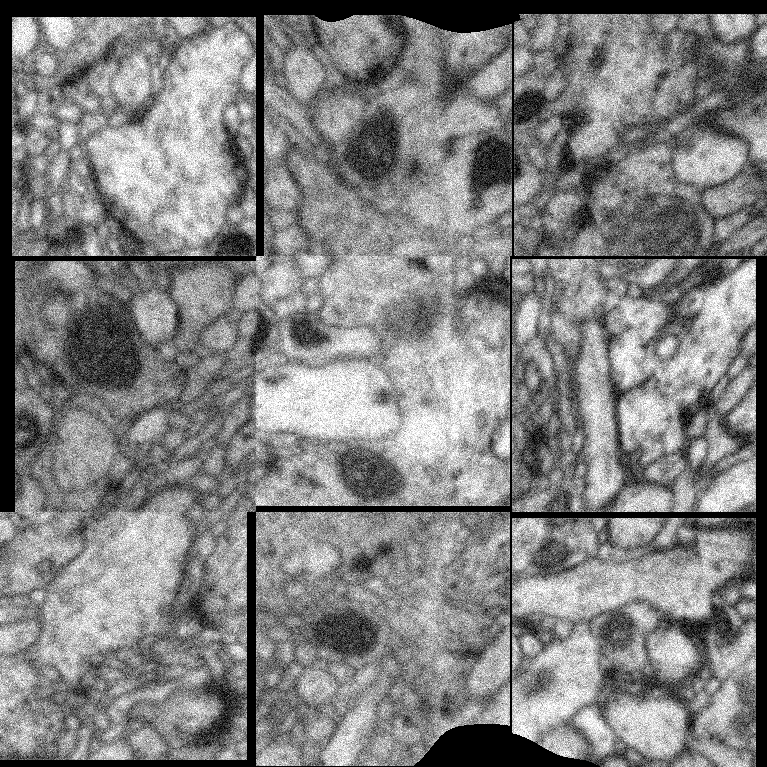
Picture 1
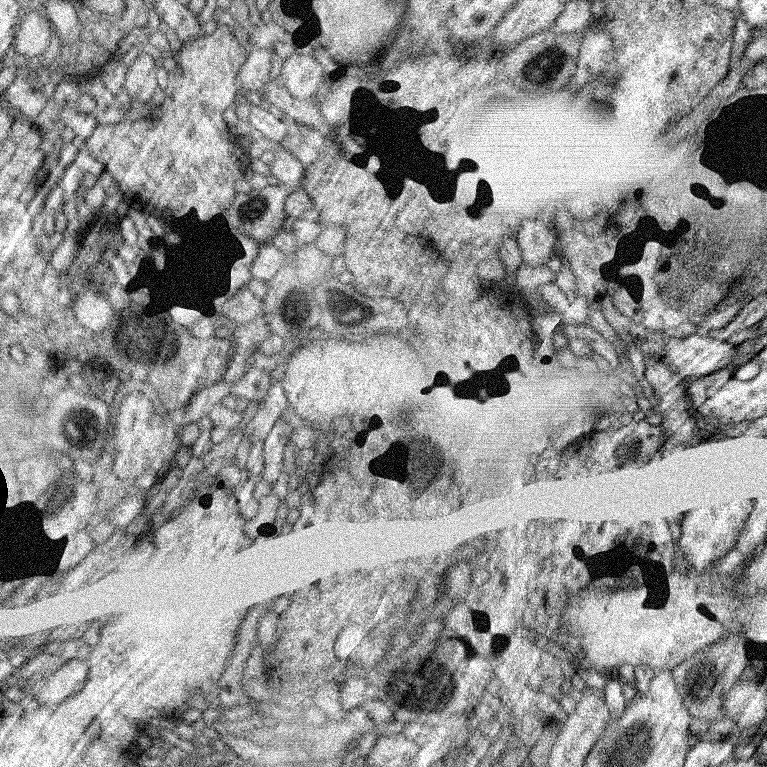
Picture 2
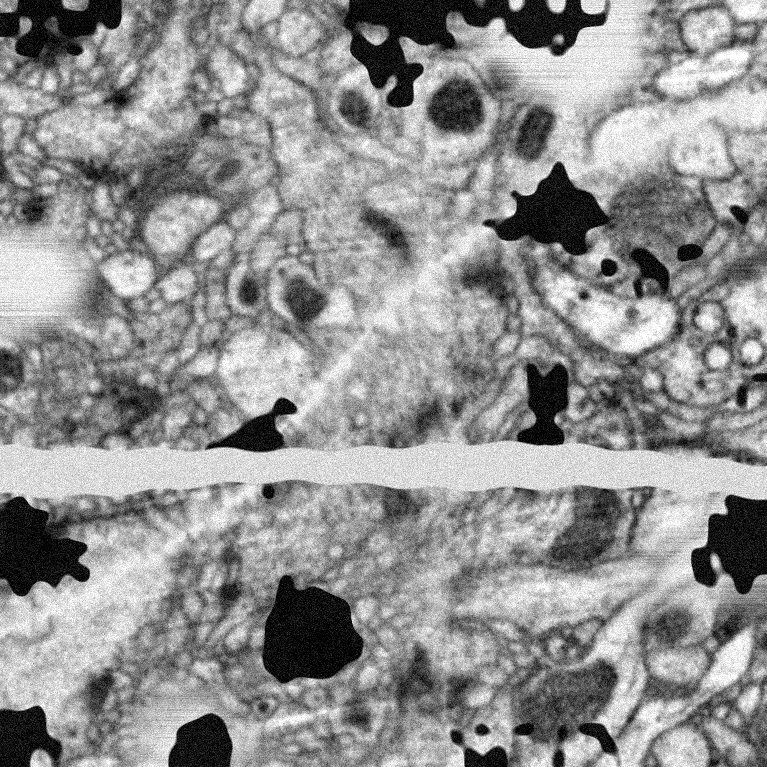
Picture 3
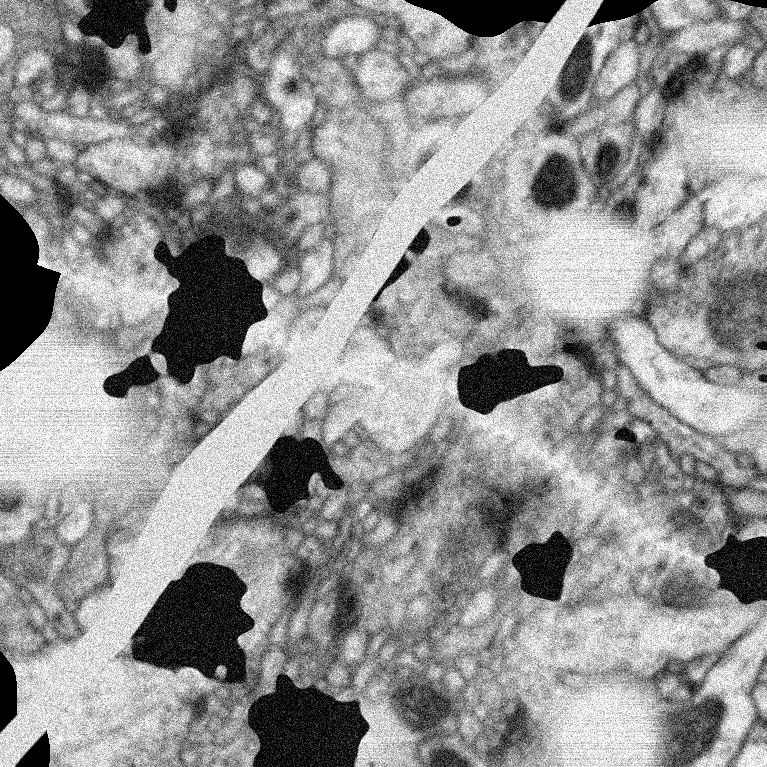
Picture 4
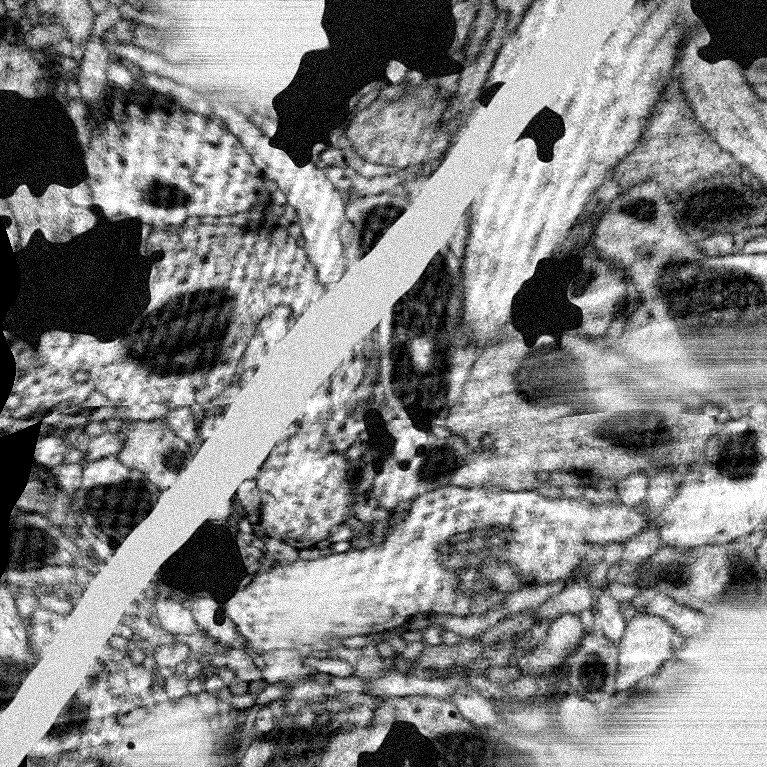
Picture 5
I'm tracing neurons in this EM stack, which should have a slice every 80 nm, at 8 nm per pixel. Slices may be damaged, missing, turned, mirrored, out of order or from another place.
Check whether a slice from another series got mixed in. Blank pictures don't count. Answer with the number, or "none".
5

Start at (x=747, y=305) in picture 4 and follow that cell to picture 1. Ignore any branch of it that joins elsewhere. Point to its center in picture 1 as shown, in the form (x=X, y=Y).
(x=634, y=226)

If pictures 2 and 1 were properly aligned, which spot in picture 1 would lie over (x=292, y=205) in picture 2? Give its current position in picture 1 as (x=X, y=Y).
(x=274, y=241)

